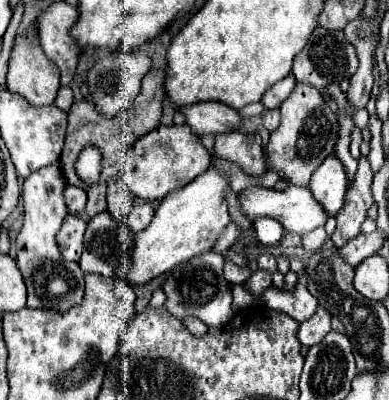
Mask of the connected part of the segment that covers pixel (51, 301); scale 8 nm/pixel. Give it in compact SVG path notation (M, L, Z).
M60 161L42 167L28 175L22 185L24 203L24 225L16 239L16 263L28 287L28 307L48 307L48 309L70 309L84 297L84 273L78 263L64 261L56 245L56 233L68 215L68 205L64 201L66 179L62 175Z

